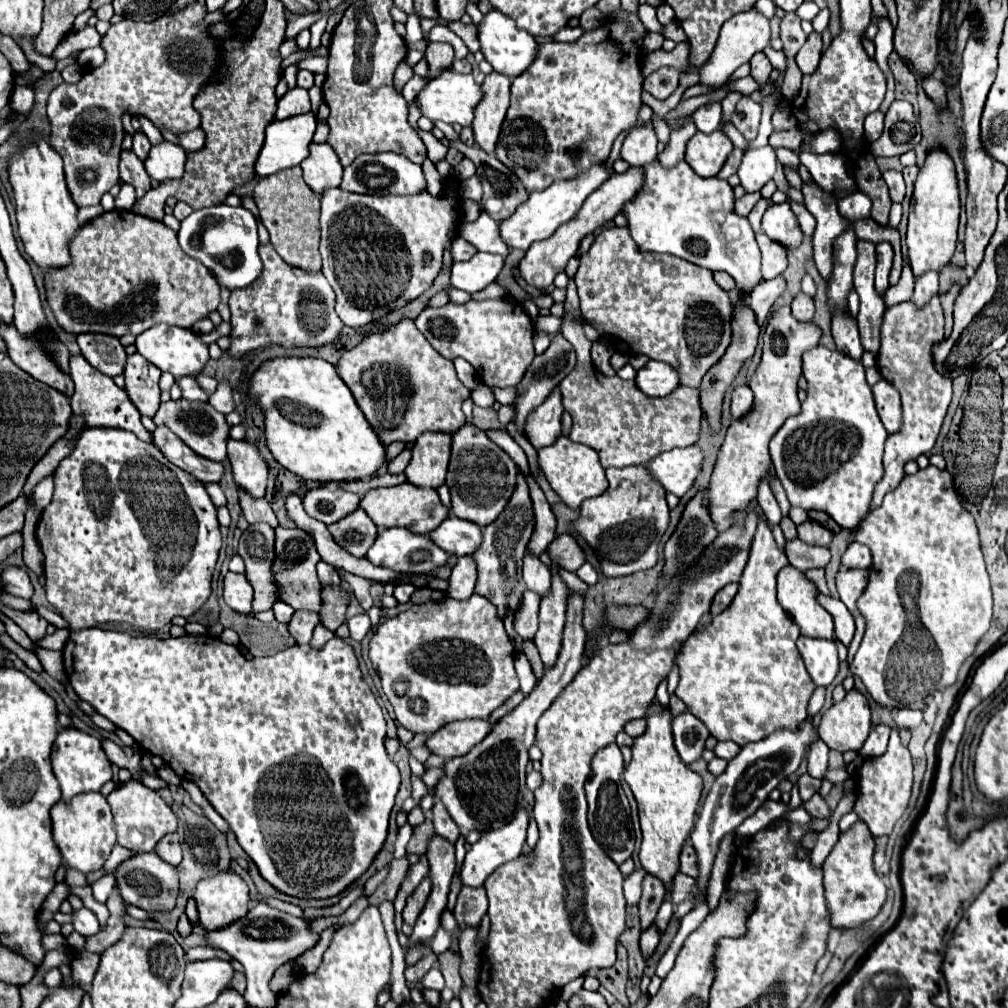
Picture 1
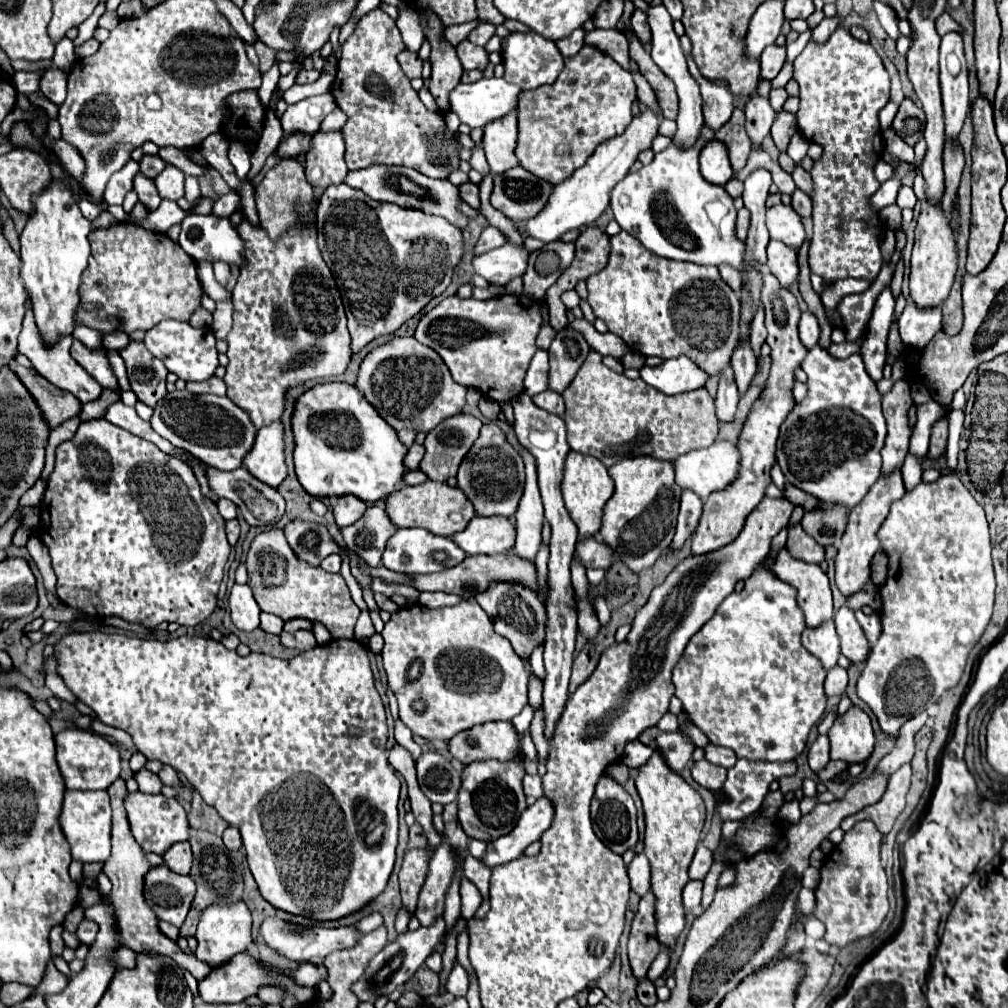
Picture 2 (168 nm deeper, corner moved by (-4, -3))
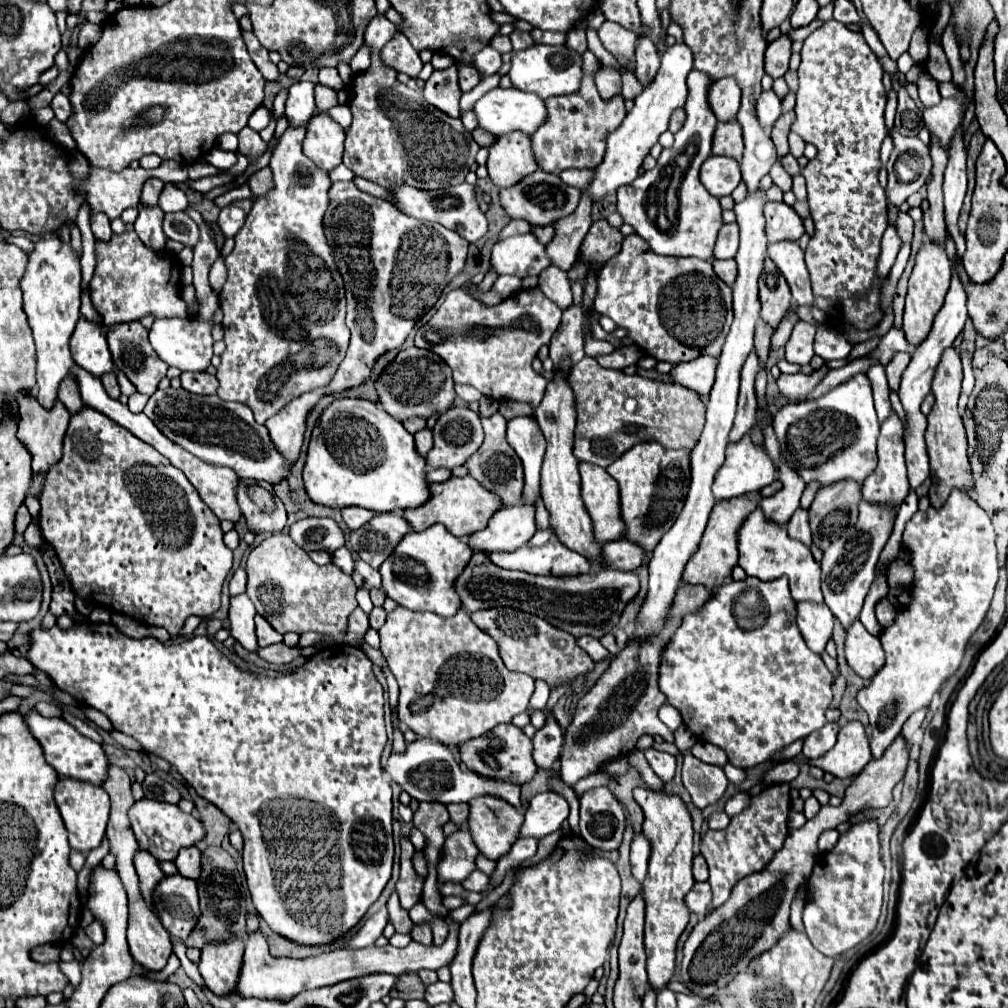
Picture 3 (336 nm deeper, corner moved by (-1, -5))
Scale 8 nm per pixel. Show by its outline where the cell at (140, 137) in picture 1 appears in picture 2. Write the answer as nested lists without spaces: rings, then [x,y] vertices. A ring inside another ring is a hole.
[[[144,155],[142,161],[140,161],[140,171],[142,171],[142,175],[148,177],[148,179],[156,179],[156,177],[162,173],[164,167],[166,167],[166,163],[164,163],[158,155],[156,155],[156,157]]]

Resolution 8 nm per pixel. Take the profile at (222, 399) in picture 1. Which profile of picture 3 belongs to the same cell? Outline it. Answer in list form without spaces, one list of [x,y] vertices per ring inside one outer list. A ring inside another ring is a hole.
[[[309,121],[297,127],[289,125],[279,137],[269,163],[275,187],[263,199],[255,199],[245,225],[235,235],[235,249],[225,259],[229,277],[219,293],[225,315],[223,329],[227,349],[217,367],[217,395],[223,401],[245,403],[253,411],[257,423],[265,423],[295,397],[327,385],[349,345],[349,329],[345,325],[345,287],[337,265],[333,263],[331,247],[323,235],[323,215],[329,205],[327,189],[331,187],[331,179],[301,151],[307,125]]]

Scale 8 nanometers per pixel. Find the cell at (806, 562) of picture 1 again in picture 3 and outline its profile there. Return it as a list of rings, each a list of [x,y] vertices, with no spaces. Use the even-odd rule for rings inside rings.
[[[797,509],[791,517],[791,521],[787,523],[787,533],[791,539],[803,541],[803,545],[811,547],[811,529],[809,529],[809,519],[807,519],[807,511]]]

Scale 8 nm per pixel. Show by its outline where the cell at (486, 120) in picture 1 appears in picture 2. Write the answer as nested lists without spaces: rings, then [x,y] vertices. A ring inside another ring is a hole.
[[[514,111],[506,115],[506,119],[498,119],[498,123],[490,123],[490,127],[484,127],[482,147],[488,159],[490,171],[494,175],[500,175],[520,165],[514,155],[516,141],[518,141],[518,121]]]

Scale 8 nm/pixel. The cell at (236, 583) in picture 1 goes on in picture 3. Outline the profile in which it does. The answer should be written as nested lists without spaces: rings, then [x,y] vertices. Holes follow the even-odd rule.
[[[241,593],[231,597],[229,603],[229,631],[231,637],[235,637],[247,651],[255,651],[257,649],[257,637],[255,637],[255,605],[251,603],[251,599]]]

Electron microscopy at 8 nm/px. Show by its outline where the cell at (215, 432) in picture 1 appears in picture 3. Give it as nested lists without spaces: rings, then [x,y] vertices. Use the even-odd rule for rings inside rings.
[[[159,389],[155,391],[143,413],[157,425],[157,429],[195,457],[211,463],[231,467],[241,479],[269,481],[271,485],[283,481],[291,467],[275,451],[265,425],[253,419],[253,413],[243,403],[227,403],[217,395],[193,395],[185,389]]]

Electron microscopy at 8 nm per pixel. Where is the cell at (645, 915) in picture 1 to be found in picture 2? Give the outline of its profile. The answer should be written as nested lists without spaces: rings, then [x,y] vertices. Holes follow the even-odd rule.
[[[648,891],[634,913],[630,937],[628,937],[628,957],[636,983],[646,979],[646,973],[660,951],[656,939],[656,919],[654,919],[654,893]]]

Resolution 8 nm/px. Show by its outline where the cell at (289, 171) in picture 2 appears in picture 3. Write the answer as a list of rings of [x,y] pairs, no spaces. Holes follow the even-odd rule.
[[[269,165],[249,177],[249,187],[253,191],[253,197],[263,197],[263,193],[271,191],[271,185],[273,185],[273,181],[271,181],[271,167]]]

